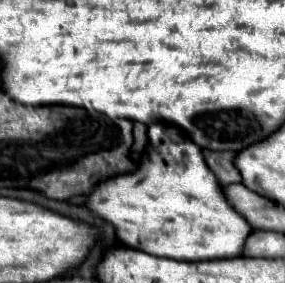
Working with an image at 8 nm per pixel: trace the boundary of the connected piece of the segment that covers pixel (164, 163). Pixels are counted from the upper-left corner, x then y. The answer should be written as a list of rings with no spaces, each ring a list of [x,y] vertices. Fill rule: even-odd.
[[[169,123],[151,125],[147,135],[149,157],[143,155],[135,171],[97,183],[85,207],[113,225],[123,245],[157,257],[181,261],[239,257],[253,229],[221,195],[221,185],[205,165],[201,147],[185,137],[181,127]]]

